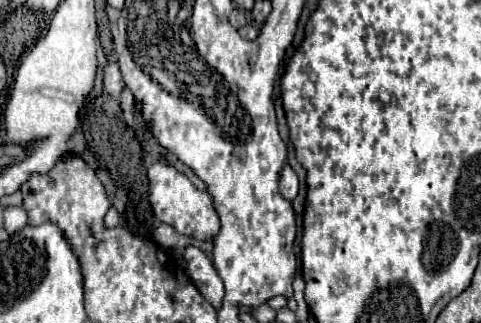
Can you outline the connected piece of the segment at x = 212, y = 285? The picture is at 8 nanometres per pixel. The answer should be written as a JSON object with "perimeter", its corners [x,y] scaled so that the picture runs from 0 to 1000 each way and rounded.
{"perimeter":[[[391,765],[383,777],[383,802],[391,814],[391,845],[403,882],[416,895],[416,907],[445,944],[457,950],[462,920],[466,920],[466,882],[462,864],[453,858],[441,808],[432,789],[424,789],[407,765]]]}

